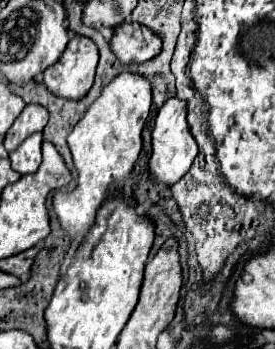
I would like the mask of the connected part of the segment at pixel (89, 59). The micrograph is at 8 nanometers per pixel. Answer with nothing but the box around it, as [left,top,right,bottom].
[45,37,99,99]

